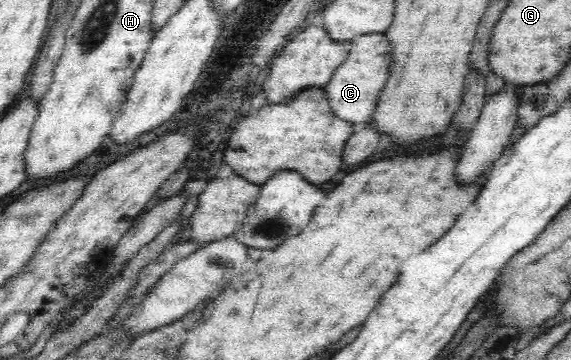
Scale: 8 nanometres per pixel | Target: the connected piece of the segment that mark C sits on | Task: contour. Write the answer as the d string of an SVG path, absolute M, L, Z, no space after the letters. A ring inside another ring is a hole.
M381 33L357 35L349 43L351 48L347 58L333 72L324 90L337 118L347 120L351 124L359 124L367 122L371 118L371 112L375 112L379 92L387 82L387 64L391 64L391 45L387 42L387 37Z

